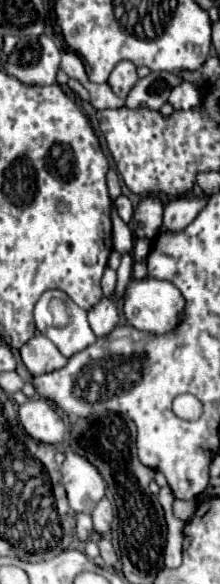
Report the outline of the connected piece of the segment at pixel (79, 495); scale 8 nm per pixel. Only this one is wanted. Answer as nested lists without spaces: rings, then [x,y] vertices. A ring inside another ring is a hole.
[[[66,452],[66,460],[60,468],[62,486],[68,492],[68,504],[78,514],[92,514],[94,506],[104,498],[104,480],[98,470],[82,456]]]

